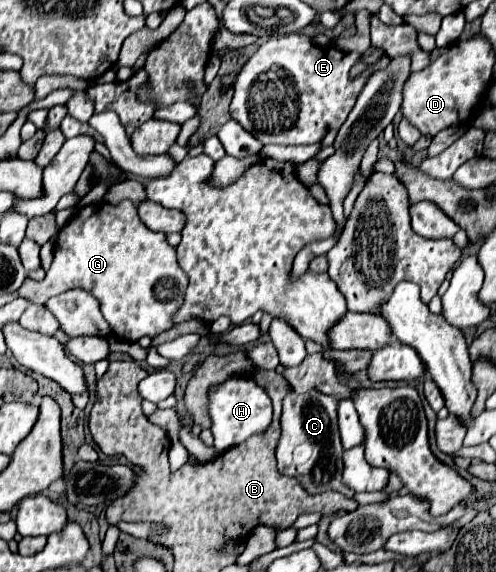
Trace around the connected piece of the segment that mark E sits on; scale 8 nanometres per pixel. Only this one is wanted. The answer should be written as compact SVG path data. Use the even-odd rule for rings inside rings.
M291 33L283 37L269 39L263 43L257 53L245 63L243 71L237 77L235 83L235 95L231 103L231 117L249 131L255 139L259 139L263 145L279 143L279 145L313 145L319 143L329 131L339 131L339 127L345 123L349 111L353 109L353 103L367 79L367 75L361 75L361 79L349 81L349 71L353 63L357 61L359 53L343 53L337 47L317 47L311 43L311 39L305 33Z

